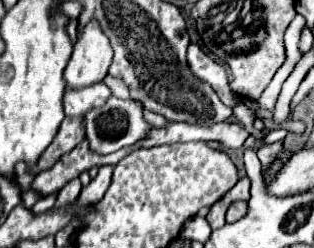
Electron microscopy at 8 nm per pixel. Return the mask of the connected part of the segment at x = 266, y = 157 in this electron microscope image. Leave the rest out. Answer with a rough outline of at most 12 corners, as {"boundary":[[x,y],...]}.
{"boundary":[[275,142],[257,152],[263,164],[271,162],[283,142]]}

